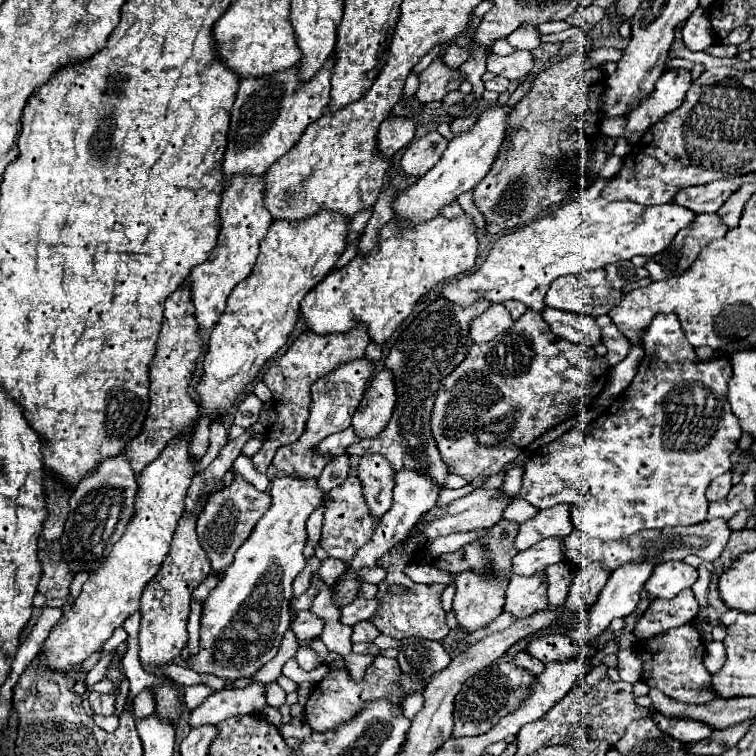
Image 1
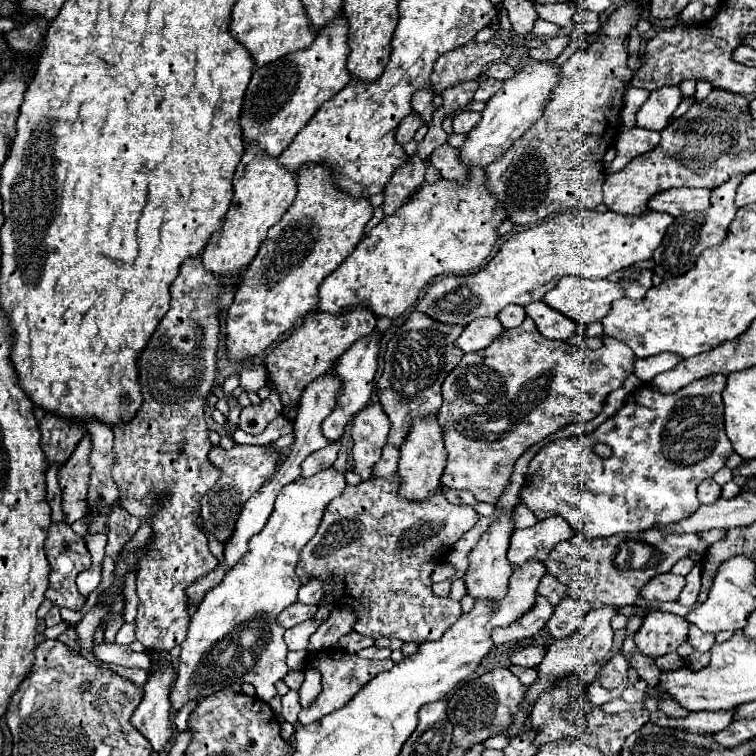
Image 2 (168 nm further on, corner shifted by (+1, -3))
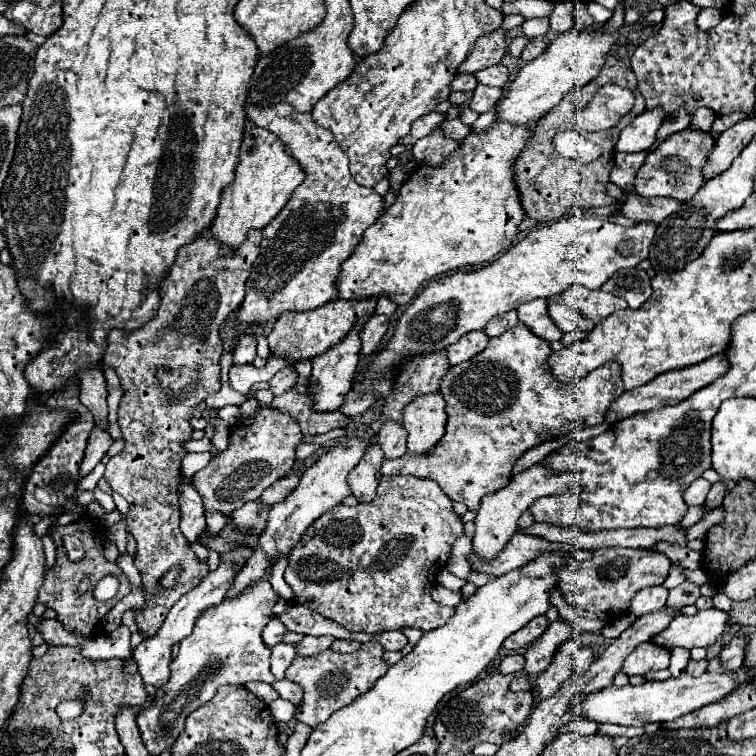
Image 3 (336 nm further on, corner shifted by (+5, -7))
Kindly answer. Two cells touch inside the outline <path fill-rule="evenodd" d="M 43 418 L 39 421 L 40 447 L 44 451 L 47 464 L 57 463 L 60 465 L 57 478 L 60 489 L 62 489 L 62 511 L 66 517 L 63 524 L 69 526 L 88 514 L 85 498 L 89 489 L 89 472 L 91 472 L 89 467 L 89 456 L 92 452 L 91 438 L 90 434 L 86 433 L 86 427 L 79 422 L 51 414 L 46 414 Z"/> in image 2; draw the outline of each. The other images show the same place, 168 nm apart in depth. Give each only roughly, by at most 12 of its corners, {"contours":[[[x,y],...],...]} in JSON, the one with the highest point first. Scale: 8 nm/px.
{"contours":[[[57,415],[39,421],[47,464],[64,464],[86,427]],[[90,434],[60,465],[63,524],[88,514]]]}

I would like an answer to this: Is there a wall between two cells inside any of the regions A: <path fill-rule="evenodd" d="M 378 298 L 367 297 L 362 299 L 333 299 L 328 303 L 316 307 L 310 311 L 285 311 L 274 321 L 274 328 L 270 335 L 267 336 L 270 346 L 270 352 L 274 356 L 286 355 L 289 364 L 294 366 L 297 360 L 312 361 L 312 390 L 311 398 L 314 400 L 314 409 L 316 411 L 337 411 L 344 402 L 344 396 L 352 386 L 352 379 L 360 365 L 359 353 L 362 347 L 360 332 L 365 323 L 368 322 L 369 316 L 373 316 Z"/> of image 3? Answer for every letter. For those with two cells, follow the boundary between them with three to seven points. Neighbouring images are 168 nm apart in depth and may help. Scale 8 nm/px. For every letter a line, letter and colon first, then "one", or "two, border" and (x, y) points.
A: two, border (368, 317), (360, 318), (341, 340), (316, 354), (311, 360)

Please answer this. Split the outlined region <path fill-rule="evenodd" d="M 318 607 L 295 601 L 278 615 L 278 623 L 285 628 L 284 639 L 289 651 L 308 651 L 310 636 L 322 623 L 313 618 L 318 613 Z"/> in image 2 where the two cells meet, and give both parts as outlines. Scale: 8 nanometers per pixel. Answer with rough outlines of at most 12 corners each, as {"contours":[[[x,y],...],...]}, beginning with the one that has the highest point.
{"contours":[[[298,601],[278,615],[281,627],[290,628],[313,618],[319,605]],[[310,618],[285,628],[289,651],[307,652],[322,621]]]}

